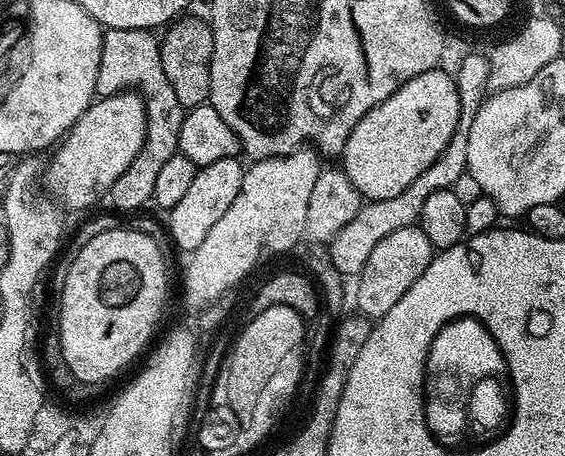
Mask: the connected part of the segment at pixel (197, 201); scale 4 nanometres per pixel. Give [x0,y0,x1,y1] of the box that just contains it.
[168,158,245,254]

